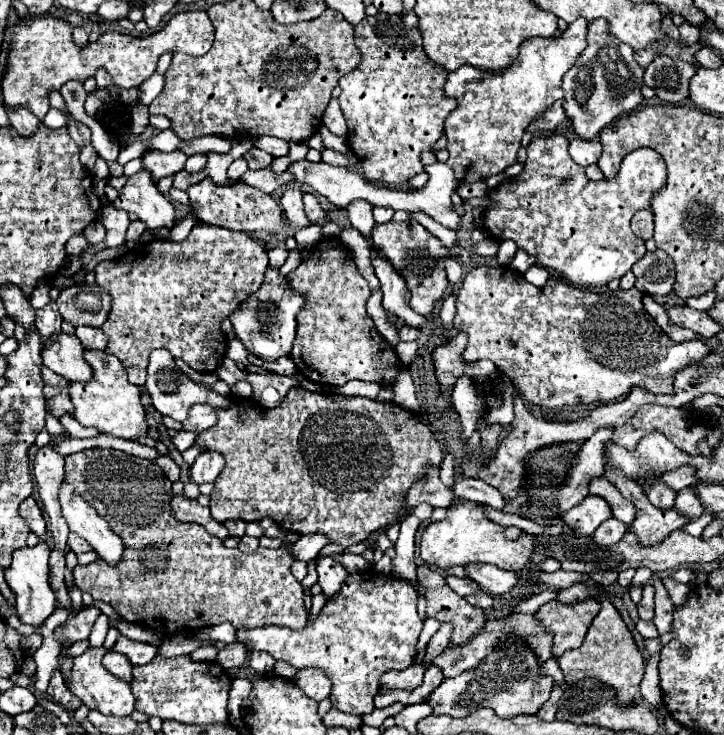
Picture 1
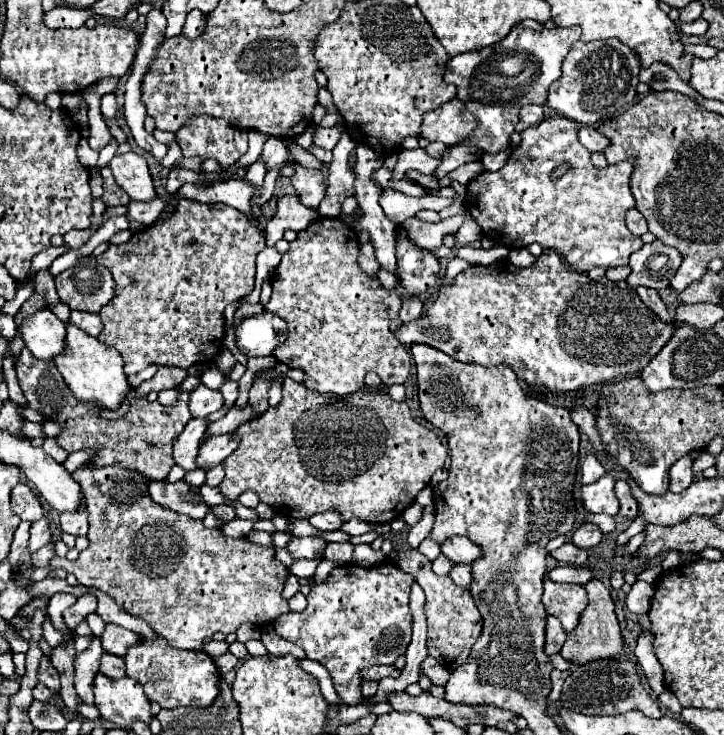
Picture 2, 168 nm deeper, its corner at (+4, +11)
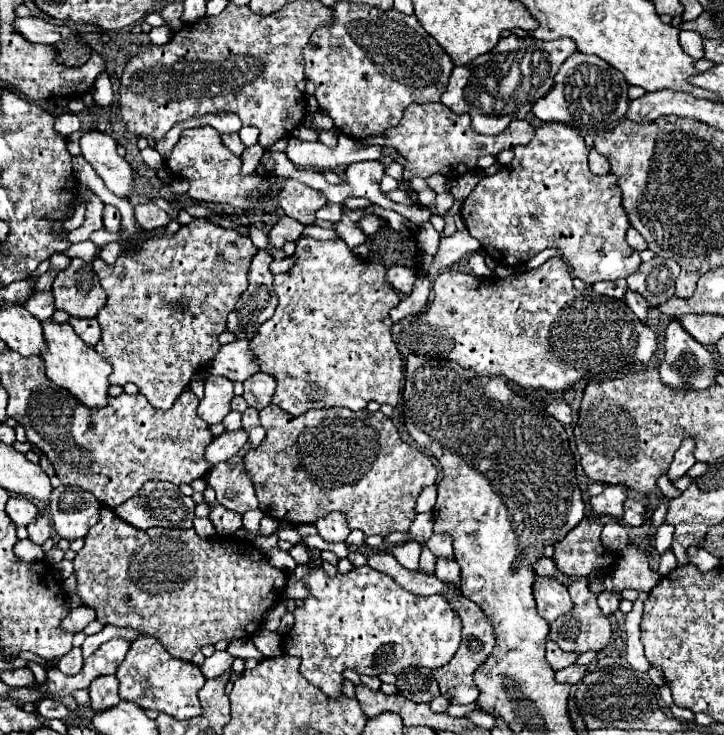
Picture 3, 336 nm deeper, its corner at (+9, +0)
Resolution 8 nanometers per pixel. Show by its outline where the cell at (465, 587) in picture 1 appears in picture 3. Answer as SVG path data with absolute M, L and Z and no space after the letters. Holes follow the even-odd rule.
M423 548L423 550L421 550L419 568L421 568L421 572L423 572L425 576L431 576L431 574L435 572L435 560L437 560L437 558L431 554L429 548Z

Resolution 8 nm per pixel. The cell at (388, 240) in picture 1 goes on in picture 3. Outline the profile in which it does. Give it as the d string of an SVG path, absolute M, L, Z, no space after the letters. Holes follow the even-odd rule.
M393 266L387 268L387 282L393 286L393 290L401 296L409 296L411 288L415 284L415 274L411 268L403 268L403 266Z

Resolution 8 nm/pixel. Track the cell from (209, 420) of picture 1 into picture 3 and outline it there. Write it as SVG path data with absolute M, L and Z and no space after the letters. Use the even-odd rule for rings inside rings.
M209 376L205 384L205 398L199 402L197 414L207 424L219 424L229 412L229 402L233 398L233 382L225 376Z

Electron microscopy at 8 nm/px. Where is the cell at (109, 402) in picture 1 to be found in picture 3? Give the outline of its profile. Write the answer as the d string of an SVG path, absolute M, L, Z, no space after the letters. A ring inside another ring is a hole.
M51 320L43 322L43 334L47 338L47 352L43 352L45 360L45 370L47 378L61 386L67 388L81 404L87 404L87 408L101 408L107 404L109 398L109 374L111 374L111 364L107 364L91 346L87 346L69 324L55 324Z

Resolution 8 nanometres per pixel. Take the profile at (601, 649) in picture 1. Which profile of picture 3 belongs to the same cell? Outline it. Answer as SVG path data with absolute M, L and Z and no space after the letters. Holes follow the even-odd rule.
M579 578L577 582L573 582L569 586L569 594L571 594L571 598L575 602L575 608L571 612L567 612L565 616L557 618L551 624L549 638L553 642L557 642L561 650L567 650L567 652L575 652L575 654L589 652L589 650L601 652L611 640L611 624L609 624L609 618L601 612L599 604L597 604L597 596L589 590L587 578Z

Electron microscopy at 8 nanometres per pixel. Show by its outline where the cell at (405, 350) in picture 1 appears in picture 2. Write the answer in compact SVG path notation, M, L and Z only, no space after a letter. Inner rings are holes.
M544 251L534 265L514 267L510 261L494 265L472 265L458 273L450 285L442 283L434 305L416 321L402 323L396 337L404 345L424 343L446 355L484 367L508 365L528 385L544 385L554 393L576 391L584 385L602 385L612 379L634 375L668 343L674 327L662 323L626 281L608 281L606 277L590 279L584 273L564 265L556 251Z

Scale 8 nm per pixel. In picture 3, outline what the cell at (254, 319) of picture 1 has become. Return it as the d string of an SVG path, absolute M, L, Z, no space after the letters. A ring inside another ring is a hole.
M233 340L219 348L217 356L207 366L207 372L227 376L233 382L245 382L249 376L259 372L259 362L249 348L249 340Z

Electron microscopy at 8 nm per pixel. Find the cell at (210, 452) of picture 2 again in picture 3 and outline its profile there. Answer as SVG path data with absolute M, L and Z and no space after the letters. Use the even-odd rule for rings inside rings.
M237 430L237 432L223 432L221 436L217 436L205 450L205 458L211 466L227 462L231 456L235 456L243 444L247 442L247 432L245 430Z

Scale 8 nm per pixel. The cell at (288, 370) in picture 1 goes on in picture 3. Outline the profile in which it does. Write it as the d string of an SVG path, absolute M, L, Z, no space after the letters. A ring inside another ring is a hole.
M207 484L205 491L203 492L204 501L208 502L211 506L211 514L209 514L209 520L213 522L215 530L219 536L227 536L231 532L235 532L237 528L241 528L243 524L243 516L223 508L221 504L216 500L216 494L214 490Z

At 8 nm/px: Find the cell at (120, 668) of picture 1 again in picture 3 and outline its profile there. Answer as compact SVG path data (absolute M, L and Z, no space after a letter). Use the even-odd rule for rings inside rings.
M99 676L91 682L89 686L89 696L91 696L91 708L93 710L105 710L115 706L121 698L117 694L119 682L117 676Z

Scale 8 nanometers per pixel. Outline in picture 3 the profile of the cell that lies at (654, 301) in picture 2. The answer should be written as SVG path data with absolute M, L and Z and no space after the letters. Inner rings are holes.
M627 290L627 294L625 294L625 302L627 302L627 306L637 314L637 318L639 320L643 320L643 322L647 322L647 310L649 310L649 302L643 298L643 296L639 296L639 294L635 294L635 292L631 292L631 290Z

